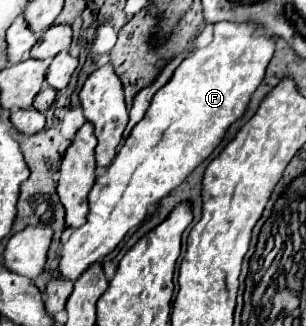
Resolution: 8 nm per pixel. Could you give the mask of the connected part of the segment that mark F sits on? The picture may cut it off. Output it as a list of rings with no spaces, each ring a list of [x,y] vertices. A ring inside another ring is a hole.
[[[220,21],[220,23],[216,23],[214,25],[214,39],[212,39],[212,43],[210,45],[206,45],[206,47],[200,47],[200,49],[194,49],[186,59],[182,59],[182,63],[176,67],[176,71],[172,73],[172,77],[170,77],[170,81],[162,87],[162,89],[158,89],[156,91],[156,95],[152,97],[152,101],[150,101],[150,107],[148,107],[148,111],[146,111],[146,115],[144,115],[144,119],[140,121],[140,123],[136,123],[134,125],[134,129],[130,131],[130,135],[128,135],[128,139],[124,141],[124,145],[122,145],[122,149],[118,151],[118,155],[116,155],[116,159],[114,159],[114,163],[96,179],[96,183],[94,183],[94,187],[92,187],[92,191],[90,191],[90,195],[88,195],[88,207],[90,207],[90,211],[88,211],[88,215],[86,215],[86,223],[82,225],[82,227],[78,227],[78,229],[74,229],[72,231],[72,235],[68,237],[68,241],[62,245],[62,251],[60,251],[60,257],[58,257],[58,265],[52,269],[52,271],[56,271],[60,277],[64,277],[64,279],[70,279],[70,281],[76,281],[92,263],[96,263],[96,261],[100,261],[100,259],[104,259],[108,253],[112,253],[114,251],[114,247],[124,239],[124,235],[132,229],[132,227],[138,227],[142,221],[144,221],[144,217],[146,217],[146,209],[150,207],[150,205],[154,205],[156,201],[160,201],[160,199],[164,199],[174,187],[178,187],[214,149],[216,149],[216,145],[220,143],[220,139],[222,139],[222,135],[224,135],[224,131],[234,123],[234,121],[238,121],[242,115],[244,115],[244,109],[246,109],[246,105],[248,105],[248,101],[250,101],[250,95],[256,91],[256,87],[262,83],[262,79],[264,79],[264,71],[266,71],[266,65],[270,63],[270,59],[272,59],[272,55],[274,55],[274,41],[270,39],[270,37],[264,37],[262,33],[258,33],[256,31],[258,29],[258,25],[256,23],[248,23],[248,21],[244,21],[244,23],[234,23],[234,21]]]

